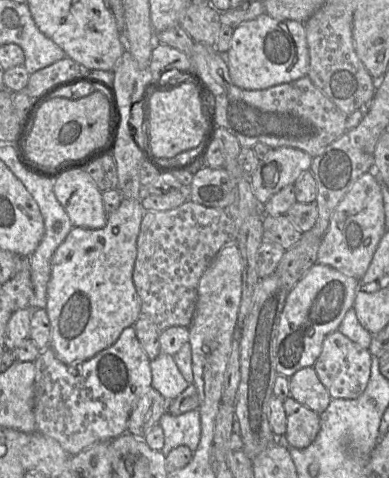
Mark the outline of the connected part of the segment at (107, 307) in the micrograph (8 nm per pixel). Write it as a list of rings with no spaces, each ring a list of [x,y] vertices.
[[[123,198],[119,207],[107,216],[107,223],[101,229],[87,229],[74,227],[68,233],[65,240],[56,249],[51,260],[50,279],[47,284],[47,303],[45,310],[50,321],[50,346],[56,358],[66,365],[77,365],[95,356],[102,350],[112,346],[119,338],[121,332],[129,326],[133,326],[141,314],[141,300],[133,282],[133,270],[137,257],[137,238],[145,210],[141,206],[140,199]]]

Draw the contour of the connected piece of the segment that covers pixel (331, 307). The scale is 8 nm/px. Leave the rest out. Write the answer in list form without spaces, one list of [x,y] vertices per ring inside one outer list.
[[[318,262],[305,273],[289,291],[280,315],[275,341],[278,374],[290,378],[304,367],[313,367],[325,337],[338,330],[345,314],[353,307],[358,286],[358,279]]]

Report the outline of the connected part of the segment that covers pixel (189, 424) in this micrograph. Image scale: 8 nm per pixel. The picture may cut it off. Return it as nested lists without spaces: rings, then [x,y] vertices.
[[[194,409],[180,415],[172,415],[165,411],[159,420],[164,432],[165,455],[180,445],[189,447],[193,452],[197,449],[201,437],[200,412]]]

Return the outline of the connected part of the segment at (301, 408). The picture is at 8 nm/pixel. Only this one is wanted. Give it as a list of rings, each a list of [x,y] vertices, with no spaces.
[[[291,396],[283,400],[287,417],[285,437],[288,443],[298,449],[309,446],[320,430],[320,416]]]

